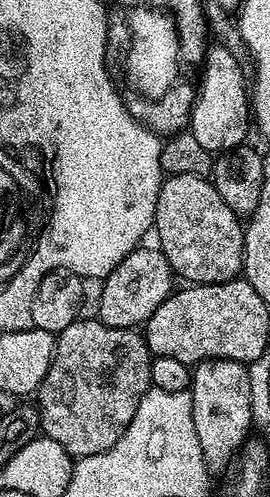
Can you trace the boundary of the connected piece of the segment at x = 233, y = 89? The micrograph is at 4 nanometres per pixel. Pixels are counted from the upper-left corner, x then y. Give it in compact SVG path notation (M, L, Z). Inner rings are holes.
M216 45L204 57L204 74L192 102L190 132L208 153L219 155L245 144L249 140L248 129L250 133L250 89L240 70L240 61L230 50Z

